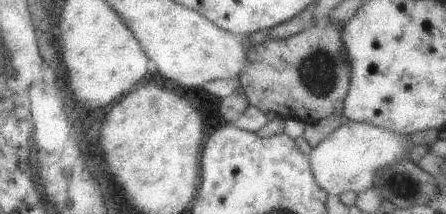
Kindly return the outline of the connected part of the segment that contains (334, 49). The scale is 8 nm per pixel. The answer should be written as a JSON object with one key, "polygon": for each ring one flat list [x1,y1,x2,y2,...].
{"polygon":[[330,21,316,22,312,27,298,32,283,40,268,38,256,47,256,61,250,61,237,75,240,85,246,92,250,106,256,106,263,112,278,112,301,121,318,122,328,115,341,113,343,101,348,93,350,81,350,62,341,40,342,26]]}

